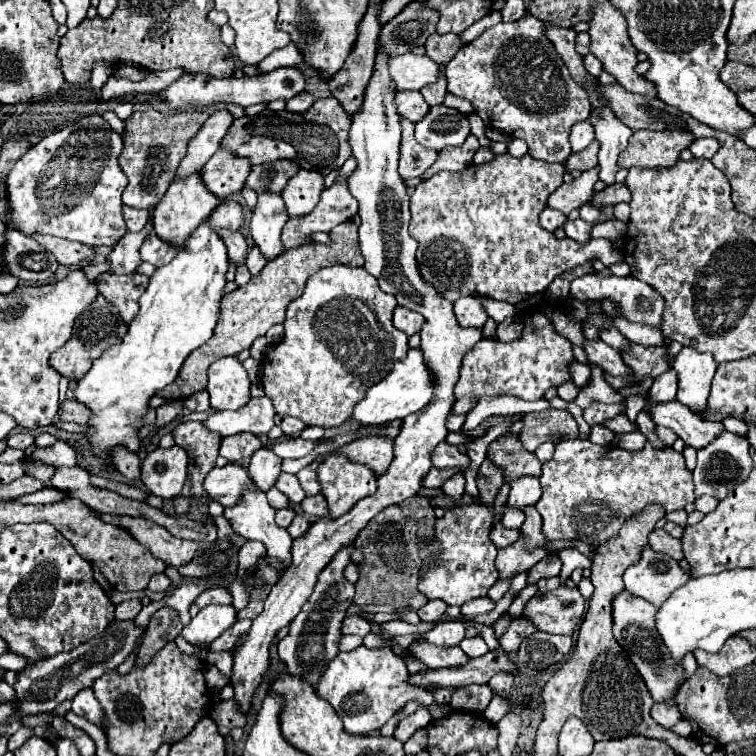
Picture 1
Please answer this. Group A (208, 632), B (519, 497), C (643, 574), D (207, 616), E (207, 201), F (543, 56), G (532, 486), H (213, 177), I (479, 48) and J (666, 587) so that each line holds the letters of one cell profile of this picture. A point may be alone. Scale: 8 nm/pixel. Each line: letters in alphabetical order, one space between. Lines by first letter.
A D
B G
C J
E
F I
H

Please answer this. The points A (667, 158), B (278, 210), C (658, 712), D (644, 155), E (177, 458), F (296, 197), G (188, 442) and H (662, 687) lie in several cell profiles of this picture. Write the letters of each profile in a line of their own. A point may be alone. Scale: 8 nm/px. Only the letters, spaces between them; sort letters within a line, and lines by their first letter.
A D
B
C
E
F
G
H

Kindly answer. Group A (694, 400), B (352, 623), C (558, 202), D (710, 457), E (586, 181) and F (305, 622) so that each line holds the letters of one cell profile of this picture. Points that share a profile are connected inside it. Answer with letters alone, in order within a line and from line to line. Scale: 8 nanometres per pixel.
A
B
C E
D
F

